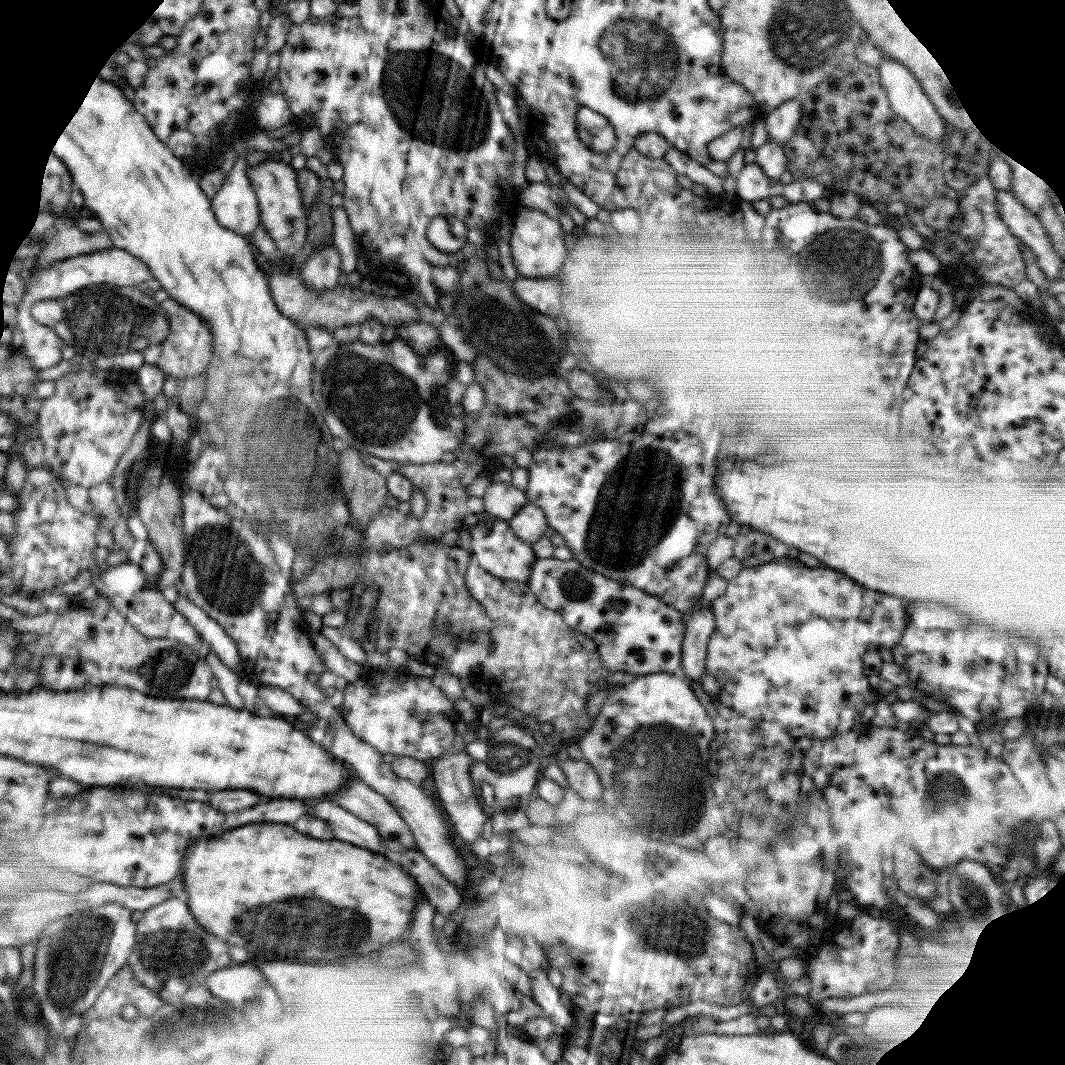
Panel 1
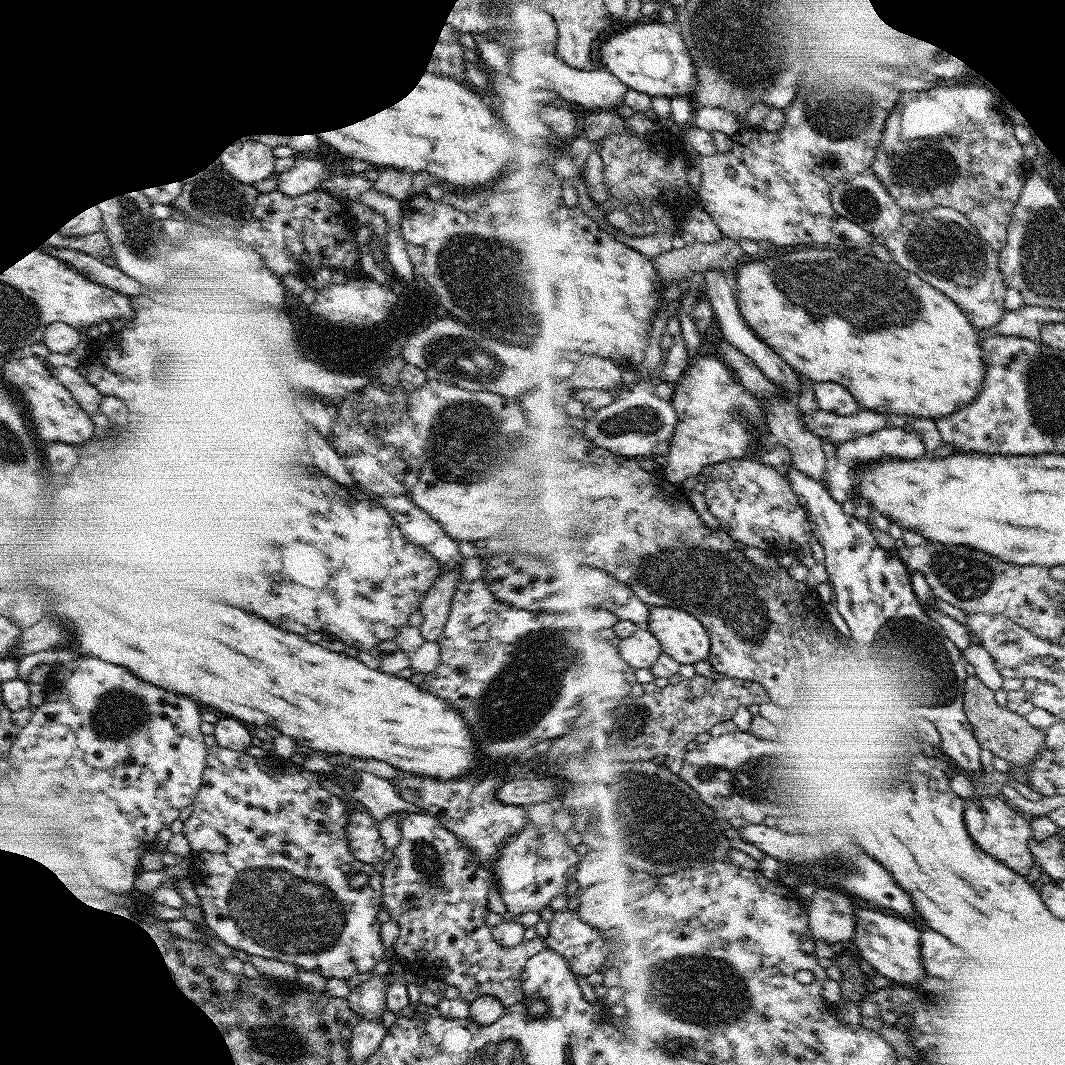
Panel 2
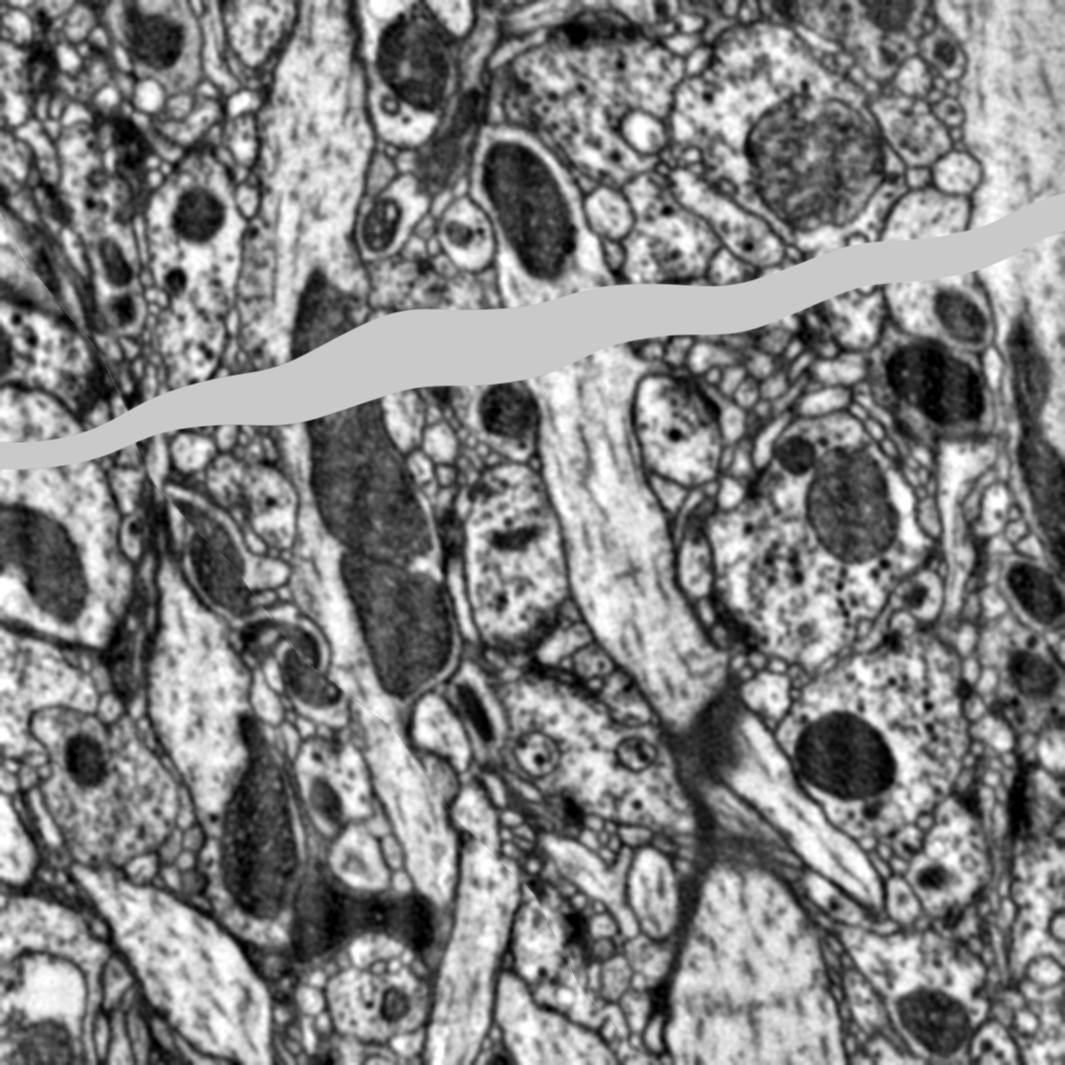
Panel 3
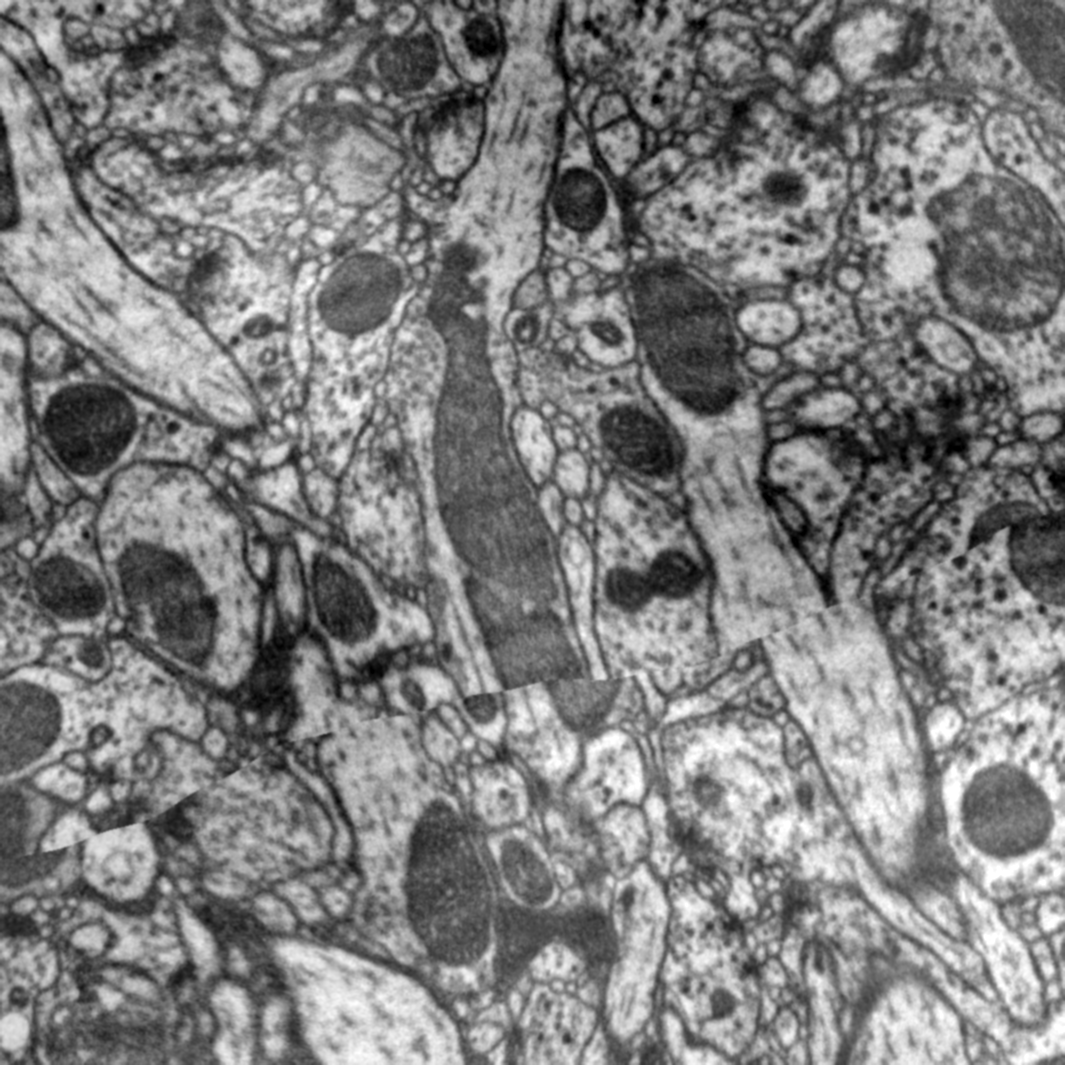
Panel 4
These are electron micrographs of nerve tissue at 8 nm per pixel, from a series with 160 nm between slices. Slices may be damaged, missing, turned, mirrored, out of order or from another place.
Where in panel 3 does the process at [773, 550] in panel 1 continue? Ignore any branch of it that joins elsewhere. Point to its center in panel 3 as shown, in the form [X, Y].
[590, 663]

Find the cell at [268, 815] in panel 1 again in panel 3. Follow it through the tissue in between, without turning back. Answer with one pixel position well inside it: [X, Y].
[226, 570]

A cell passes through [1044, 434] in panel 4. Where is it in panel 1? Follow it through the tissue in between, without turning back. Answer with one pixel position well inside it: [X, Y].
[782, 124]

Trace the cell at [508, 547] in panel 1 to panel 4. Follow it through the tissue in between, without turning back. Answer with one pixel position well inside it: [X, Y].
[533, 434]

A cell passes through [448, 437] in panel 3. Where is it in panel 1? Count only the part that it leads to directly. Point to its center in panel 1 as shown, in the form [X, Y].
[530, 523]

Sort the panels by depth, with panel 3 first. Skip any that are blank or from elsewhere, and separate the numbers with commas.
3, 4, 2, 1

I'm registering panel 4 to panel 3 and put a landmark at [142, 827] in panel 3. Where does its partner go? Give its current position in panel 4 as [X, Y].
[286, 853]

